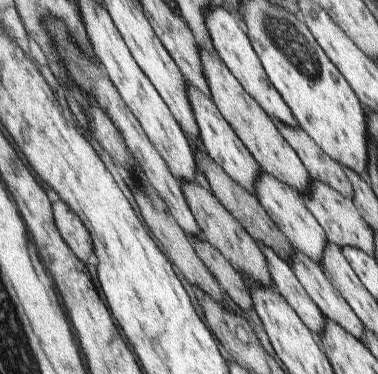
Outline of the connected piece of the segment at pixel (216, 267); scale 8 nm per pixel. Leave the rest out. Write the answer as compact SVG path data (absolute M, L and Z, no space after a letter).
M195 236L192 238L203 257L204 263L208 265L213 276L223 286L223 291L227 292L240 307L249 306L249 309L243 308L243 310L252 310L254 302L251 302L249 288L245 286L241 274L237 272L237 268L230 262L228 257L204 238Z

